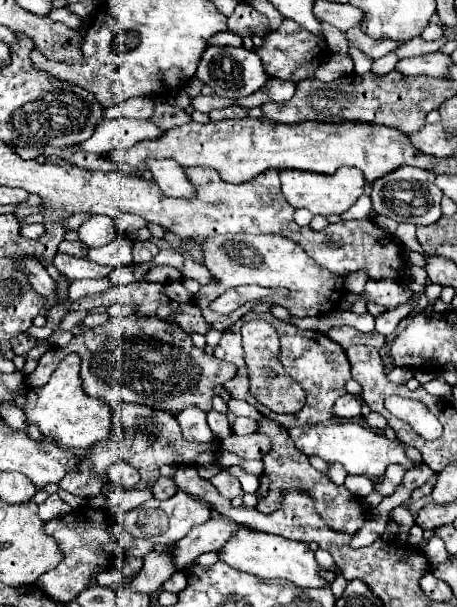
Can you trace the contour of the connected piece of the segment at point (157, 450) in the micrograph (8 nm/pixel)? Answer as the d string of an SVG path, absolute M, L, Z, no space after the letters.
M122 402L116 408L114 416L114 436L110 440L102 440L90 448L90 454L86 460L80 462L82 472L70 472L58 486L74 496L80 498L92 498L100 494L106 468L118 460L130 462L134 468L142 472L152 472L158 470L164 464L174 464L176 460L184 464L208 464L218 458L216 446L214 444L190 444L182 438L180 426L176 418L168 412L154 410L154 408L144 408L138 404L126 404Z

